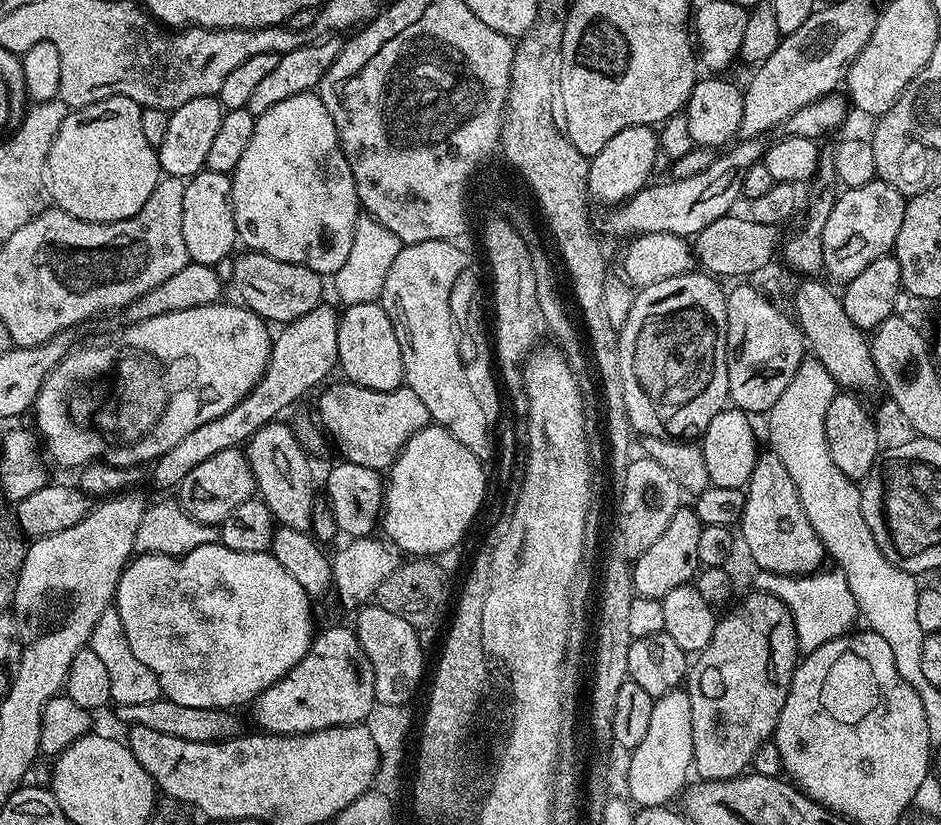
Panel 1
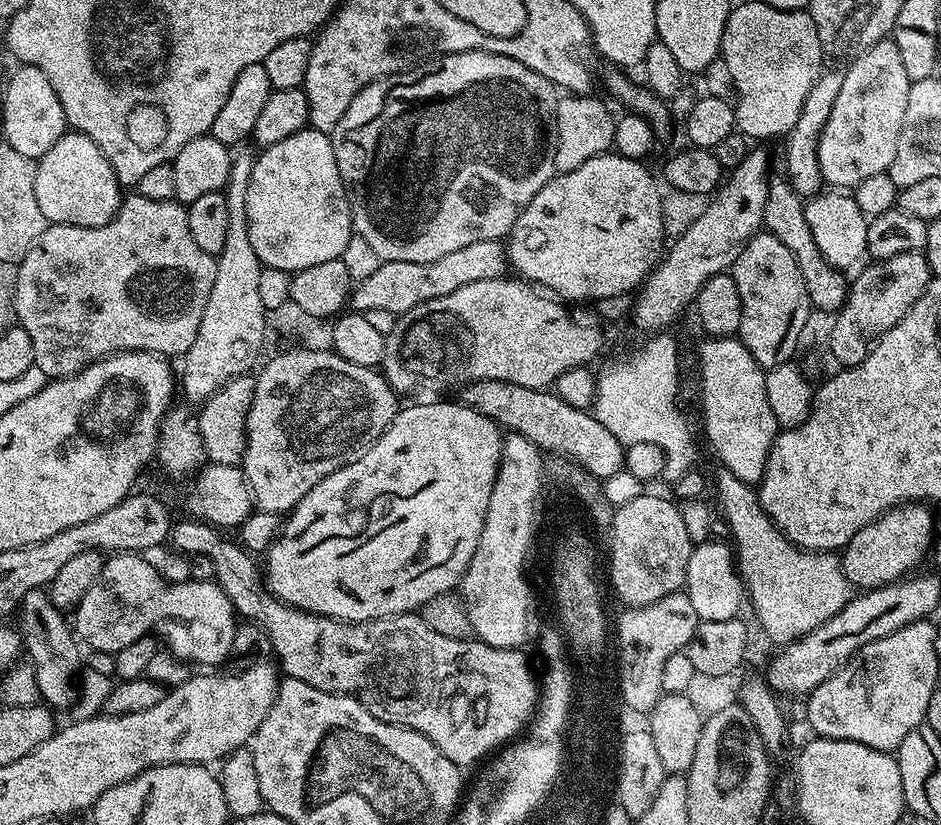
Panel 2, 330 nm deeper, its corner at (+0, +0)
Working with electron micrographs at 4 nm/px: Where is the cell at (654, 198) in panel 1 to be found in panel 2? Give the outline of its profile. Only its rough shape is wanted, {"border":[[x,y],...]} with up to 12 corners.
{"border":[[474,242],[435,262],[386,260],[351,311],[403,314],[503,277],[506,248]]}

